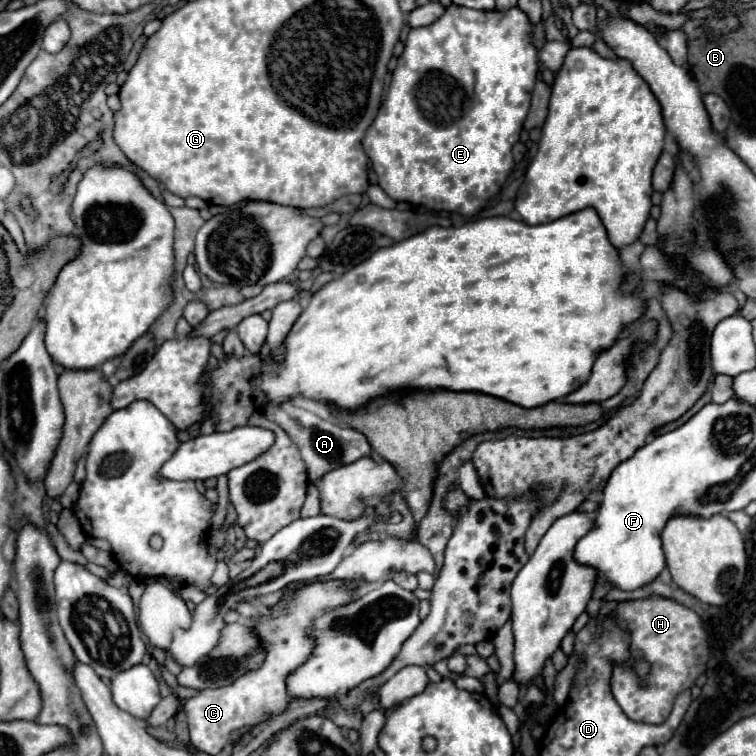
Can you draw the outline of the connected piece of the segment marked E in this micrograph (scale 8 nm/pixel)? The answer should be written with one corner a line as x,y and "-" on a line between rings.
456,4
446,8
444,16
440,20
436,20
436,24
430,24
428,28
412,28
410,30
404,52
398,58
396,70
392,72
392,82
388,86
386,98
380,106
380,112
362,140
364,150
372,162
372,168
378,174
378,184
390,198
394,198
396,202
420,204
420,206
426,206
432,210
446,210
446,212
458,212
462,216
474,216
482,208
486,208
486,204
492,198
498,196
508,174
514,168
512,146
518,142
522,122
524,122
528,108
530,108
530,92
532,92
536,76
538,76
538,52
530,40
530,32
532,32
532,24
528,24
528,16
524,16
524,12
520,12
520,8
512,8
512,12
494,12
494,10
480,12
480,10
460,8

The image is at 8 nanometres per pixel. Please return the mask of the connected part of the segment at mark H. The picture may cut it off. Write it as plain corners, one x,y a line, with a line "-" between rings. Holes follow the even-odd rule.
650,596
644,600
618,602
608,618
630,636
630,658
622,664
612,664
610,686
614,700
634,722
662,724
670,716
676,696
692,688
696,678
706,670
710,642
700,616
672,598
-
640,658
650,664
644,678
636,674
636,664

